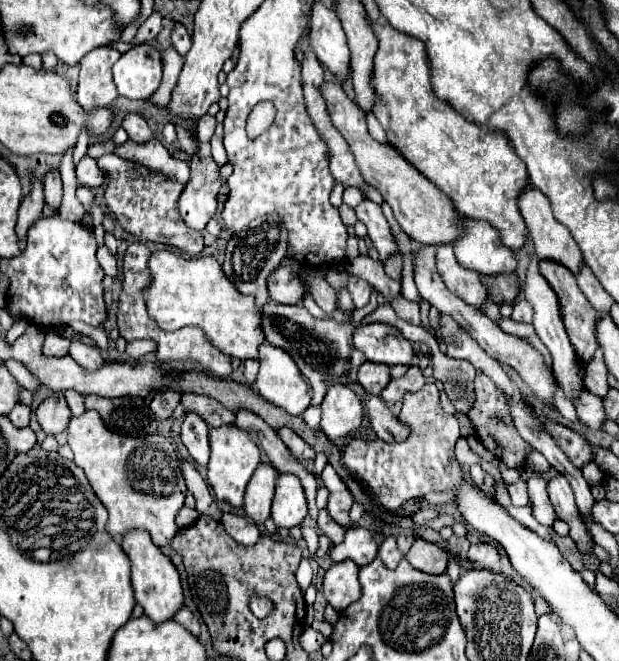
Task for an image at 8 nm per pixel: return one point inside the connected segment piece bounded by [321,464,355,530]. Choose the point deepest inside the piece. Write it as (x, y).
(340, 499)

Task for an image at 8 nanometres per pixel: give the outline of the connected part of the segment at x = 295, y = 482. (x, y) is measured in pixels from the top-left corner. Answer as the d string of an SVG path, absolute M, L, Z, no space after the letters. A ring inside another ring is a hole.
M279 474L271 506L271 518L279 528L293 528L307 516L305 492L299 478L293 474Z

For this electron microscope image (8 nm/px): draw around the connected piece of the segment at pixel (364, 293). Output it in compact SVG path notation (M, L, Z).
M353 280L353 300L355 300L355 306L361 308L369 302L371 298L371 292L373 292L373 286L369 286L369 282L365 280Z

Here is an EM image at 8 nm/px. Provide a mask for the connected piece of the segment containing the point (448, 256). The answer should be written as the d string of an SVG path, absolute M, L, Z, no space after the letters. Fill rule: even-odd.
M441 244L437 248L437 272L441 274L445 286L457 298L483 312L483 304L487 300L487 288L481 284L481 276L477 272L457 266L453 248L449 244Z

